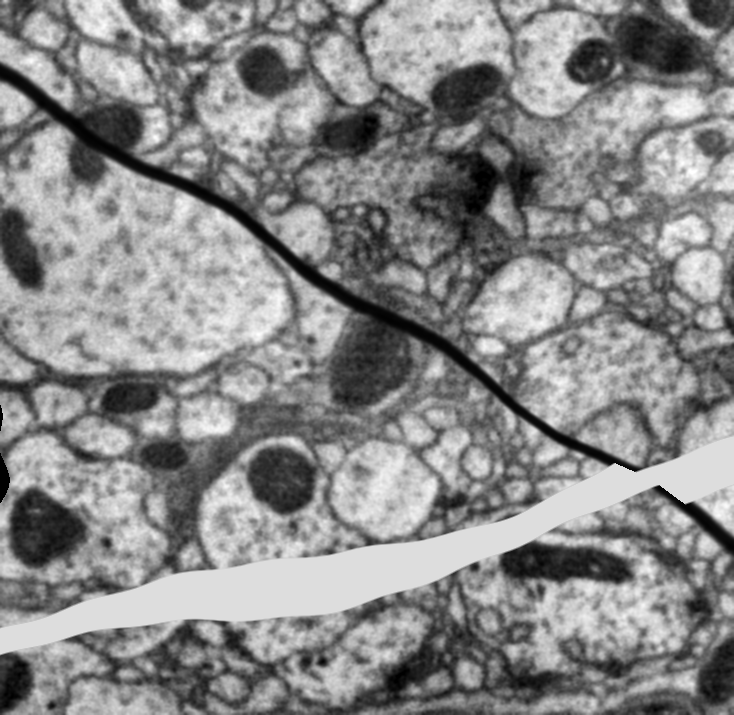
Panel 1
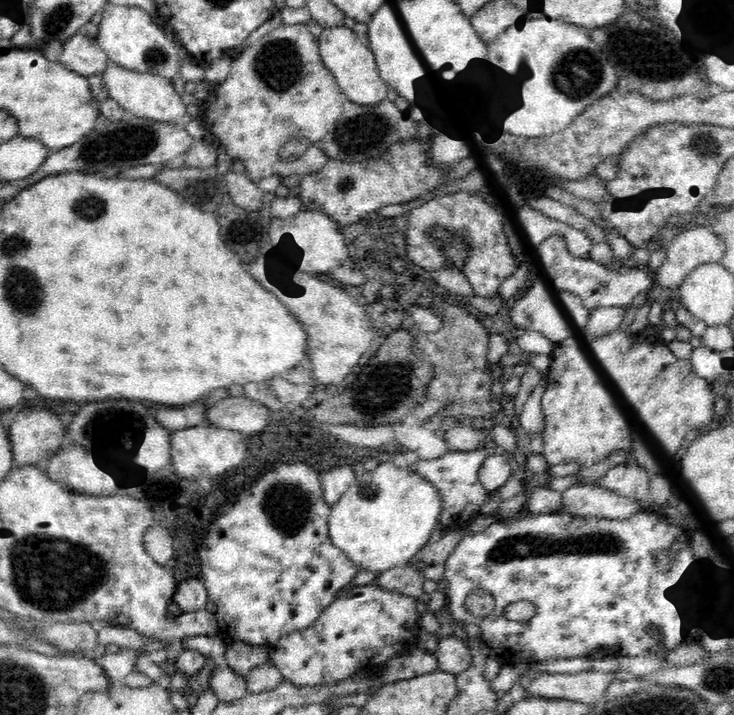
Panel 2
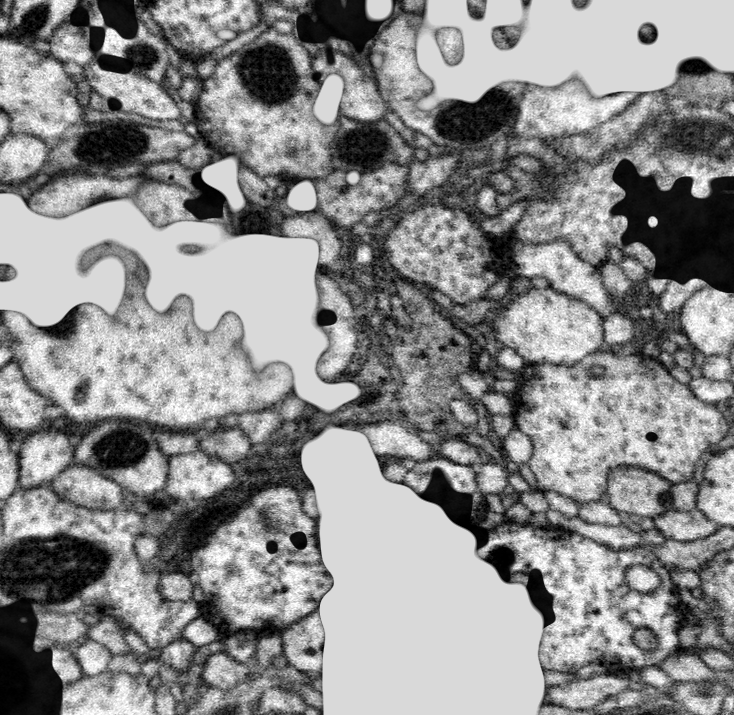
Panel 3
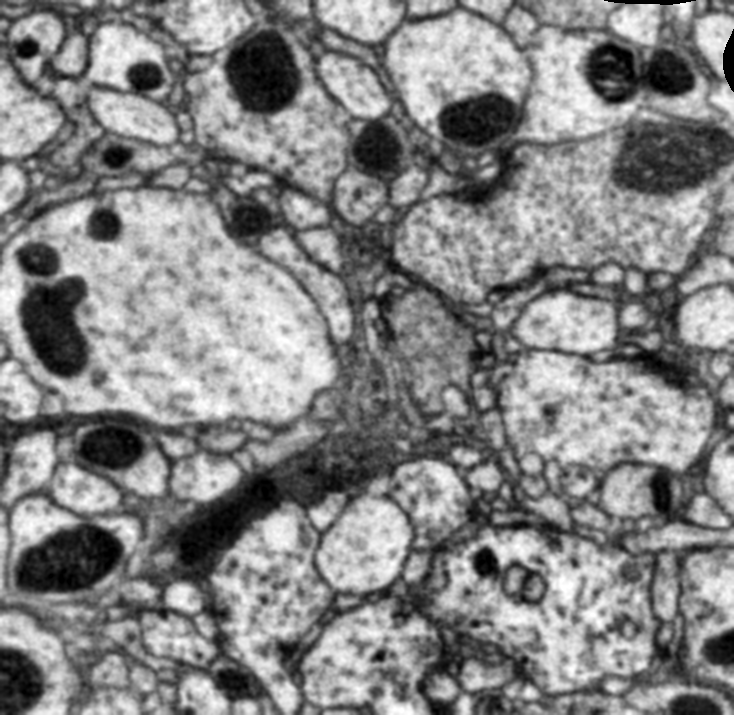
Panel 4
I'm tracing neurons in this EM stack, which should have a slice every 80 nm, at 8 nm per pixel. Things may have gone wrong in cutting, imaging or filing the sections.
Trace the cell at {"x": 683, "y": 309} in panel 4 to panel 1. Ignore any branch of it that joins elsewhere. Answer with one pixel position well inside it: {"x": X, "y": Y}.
{"x": 701, "y": 273}

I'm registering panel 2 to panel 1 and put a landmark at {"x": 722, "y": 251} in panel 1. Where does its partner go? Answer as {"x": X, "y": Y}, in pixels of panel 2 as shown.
{"x": 731, "y": 264}

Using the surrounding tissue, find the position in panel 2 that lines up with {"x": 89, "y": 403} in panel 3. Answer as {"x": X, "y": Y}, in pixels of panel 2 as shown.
{"x": 68, "y": 388}

